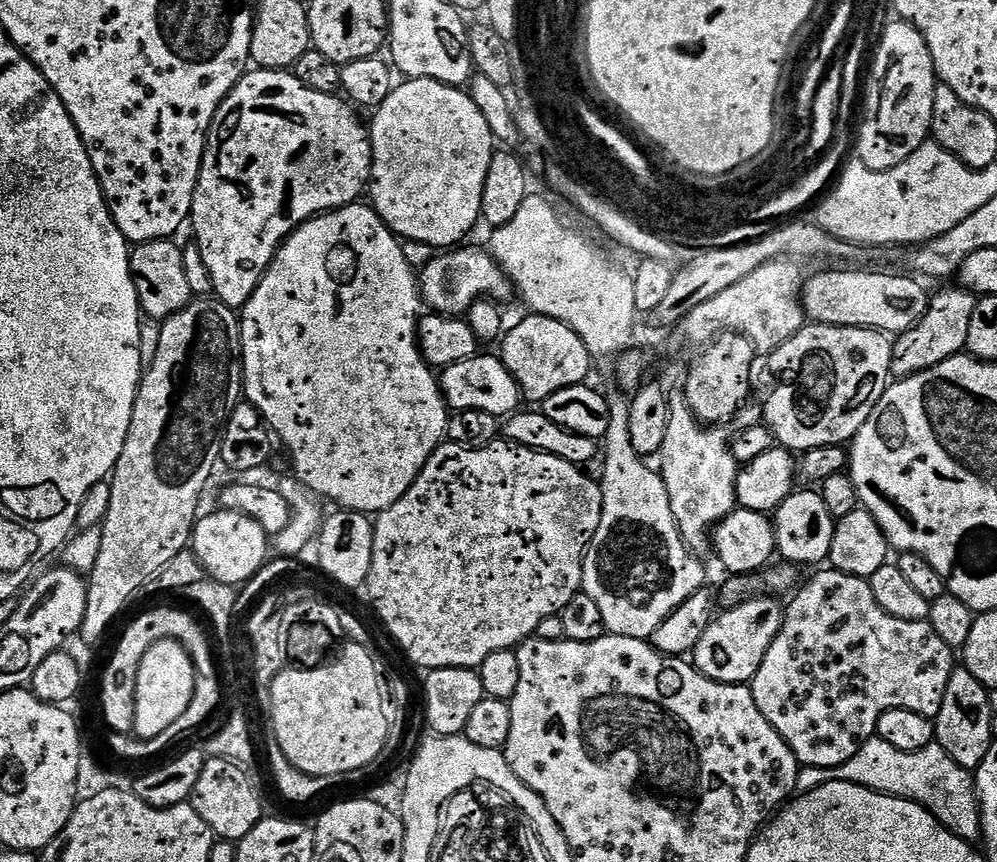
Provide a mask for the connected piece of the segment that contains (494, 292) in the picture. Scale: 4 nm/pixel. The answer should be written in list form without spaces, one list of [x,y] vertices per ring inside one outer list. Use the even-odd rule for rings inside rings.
[[[457,247],[445,251],[437,260],[432,260],[424,269],[419,269],[418,283],[420,294],[425,305],[433,313],[459,317],[481,298],[493,302],[505,302],[514,296],[514,284],[503,268],[496,263],[491,251],[480,248]]]

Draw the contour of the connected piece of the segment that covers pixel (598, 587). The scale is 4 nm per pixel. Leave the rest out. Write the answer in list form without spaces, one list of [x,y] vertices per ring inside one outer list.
[[[621,391],[611,395],[607,395],[608,409],[610,410],[610,427],[607,430],[607,434],[603,439],[603,445],[606,446],[606,452],[602,454],[604,456],[604,470],[602,472],[602,478],[600,477],[600,485],[603,490],[603,508],[602,518],[599,520],[598,530],[595,531],[595,536],[588,545],[583,564],[583,582],[581,589],[587,594],[588,597],[593,598],[594,602],[598,605],[598,610],[602,613],[602,620],[604,629],[609,635],[620,637],[633,637],[635,640],[651,639],[651,636],[656,629],[677,609],[682,606],[688,598],[694,593],[705,587],[704,583],[704,568],[699,564],[697,557],[693,553],[688,551],[688,547],[684,545],[684,540],[680,537],[680,531],[677,528],[677,523],[674,522],[673,510],[670,507],[669,494],[666,493],[665,482],[659,476],[659,473],[652,467],[648,468],[647,464],[641,457],[639,457],[630,444],[630,432],[629,424],[630,420],[616,420],[616,408],[624,408],[624,416],[630,416],[631,401],[629,397]]]

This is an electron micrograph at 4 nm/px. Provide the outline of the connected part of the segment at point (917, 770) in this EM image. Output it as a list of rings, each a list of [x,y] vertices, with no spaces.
[[[873,738],[863,744],[842,766],[837,768],[801,767],[796,779],[797,789],[801,793],[812,792],[831,780],[849,780],[851,784],[860,784],[871,792],[880,792],[883,796],[897,796],[900,800],[912,800],[931,812],[940,821],[942,828],[949,828],[958,838],[969,842],[981,839],[980,801],[976,799],[976,782],[969,769],[958,766],[946,750],[933,742],[921,752],[907,752],[890,746],[890,742]]]

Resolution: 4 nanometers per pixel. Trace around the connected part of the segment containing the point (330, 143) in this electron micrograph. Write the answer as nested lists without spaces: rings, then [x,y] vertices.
[[[248,70],[240,81],[230,90],[230,94],[220,103],[220,109],[212,120],[212,129],[208,132],[208,141],[204,144],[204,161],[200,167],[200,177],[192,199],[192,215],[190,228],[196,235],[194,246],[202,254],[202,262],[206,262],[206,270],[210,270],[210,282],[215,299],[221,300],[226,307],[233,310],[243,309],[244,303],[254,294],[254,290],[264,277],[264,272],[272,264],[280,245],[296,231],[300,225],[314,216],[326,212],[335,212],[347,204],[355,204],[365,195],[372,175],[372,141],[369,129],[359,120],[357,109],[347,99],[339,95],[318,94],[318,90],[310,90],[298,82],[298,78],[288,70]]]

